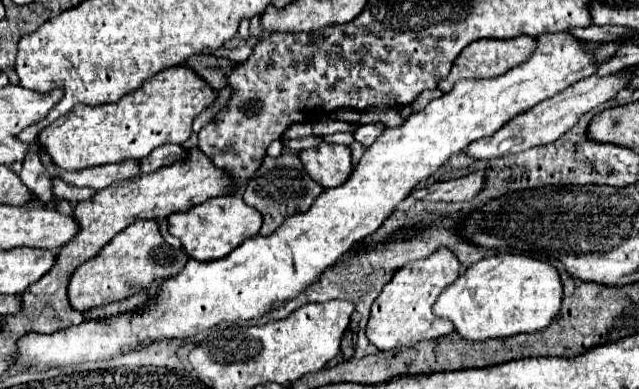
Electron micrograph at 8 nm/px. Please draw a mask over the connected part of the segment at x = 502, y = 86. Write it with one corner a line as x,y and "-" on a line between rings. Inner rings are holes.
554,33
538,37
538,49
534,55
522,65
506,71
504,75
492,79
466,79
458,81
450,93
444,93
440,99
430,101
422,111
412,113
408,121
396,129
386,129
374,145
366,149
358,167
354,167
350,179
334,189
324,189
322,195
314,201
312,209
306,213
290,215
272,235
248,237
242,245
238,245
228,257
220,257
214,261
194,261
190,259
186,267
172,279
168,279
160,291
150,297
144,305
140,305
134,313
118,313
108,317
106,321
82,321
80,325
66,327
62,331
50,335
30,333
18,341
18,363
24,361
28,367
48,365
48,367
64,367
74,363
88,361
106,361
118,357
124,347
142,343
144,339
174,339
174,337
190,337
198,331
210,329
222,321
246,321
258,319
272,307
282,305
284,301
302,293
308,285
316,283
320,275
332,267
344,253
348,253
358,241
372,235
396,209
396,205
406,199
418,183
426,181
432,173
436,173
452,155
464,151
472,141
494,135
504,123
514,119
516,115
532,109
536,103
564,91
576,81
590,77
598,71
598,63
586,41
570,35
570,33

